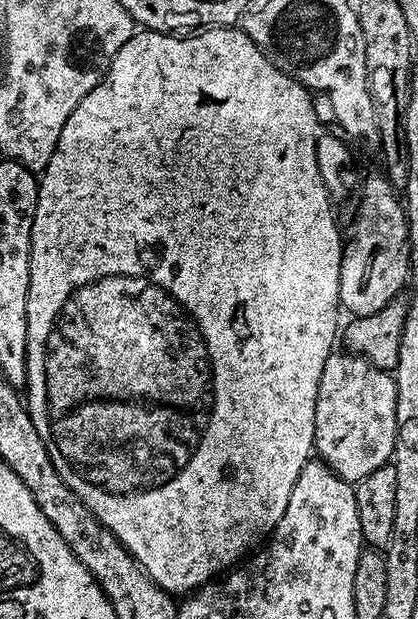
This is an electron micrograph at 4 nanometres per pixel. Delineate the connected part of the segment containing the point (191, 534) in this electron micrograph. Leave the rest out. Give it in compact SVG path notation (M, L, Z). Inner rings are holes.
M215 26L195 31L193 34L171 34L153 30L138 30L135 31L132 38L128 38L128 42L124 42L124 46L120 46L120 50L112 58L110 68L106 72L104 79L84 97L80 102L80 106L76 106L76 110L72 110L72 114L68 114L68 122L64 122L64 130L60 130L60 142L56 142L56 150L52 154L48 166L43 168L40 173L38 201L36 202L36 214L32 222L32 242L30 243L30 281L28 282L28 306L26 307L28 338L26 339L24 403L30 413L32 422L36 426L36 434L40 434L40 442L44 442L44 446L48 450L48 458L52 458L52 466L56 466L56 474L60 474L60 478L66 483L68 490L72 490L72 494L76 494L76 498L80 498L80 502L84 502L84 506L88 506L88 510L92 510L95 518L126 547L128 554L132 554L135 562L165 592L171 594L179 594L178 592L189 594L195 588L201 588L203 584L209 584L211 580L221 577L227 570L235 567L251 549L261 545L278 525L280 518L284 518L284 510L288 510L288 498L292 498L292 486L296 486L296 478L300 478L300 470L304 470L307 460L311 459L312 453L315 451L315 398L319 392L320 375L323 373L324 363L327 362L327 358L333 353L334 340L336 338L337 341L340 330L340 323L338 324L336 316L338 312L340 313L339 276L344 240L343 237L340 238L338 226L334 222L330 204L332 202L331 197L328 195L325 184L319 176L316 138L320 132L320 127L318 127L318 116L314 113L313 99L315 100L315 97L311 95L306 87L300 82L296 82L288 74L281 72L258 49L256 42L252 42L252 38L248 38L248 34L243 32L241 27ZM127 272L131 274L148 272L148 278L154 284L160 282L166 288L170 288L176 294L176 304L172 304L174 310L168 310L168 300L160 298L160 302L166 304L166 310L160 310L160 312L164 312L164 314L172 312L174 316L172 318L156 318L154 320L148 314L146 322L136 322L136 324L134 324L134 320L130 320L132 330L140 330L140 332L136 332L136 334L134 332L120 334L124 344L128 346L128 356L130 356L130 362L126 366L120 366L120 376L82 376L82 352L86 352L86 344L94 344L94 348L102 348L102 344L106 344L106 340L102 340L102 336L98 336L98 332L90 332L90 336L86 336L86 332L82 332L82 316L65 316L63 313L65 310L64 302L74 291L80 290L85 284L94 283L106 275L127 274ZM182 306L184 306L184 318L190 318L190 322L196 328L196 332L198 332L198 322L200 322L200 330L202 330L202 334L206 336L208 342L182 340L182 316L178 314L178 310L182 310ZM140 370L150 370L150 372L154 372L154 376L150 376L150 380L146 380L146 376L140 376ZM146 384L150 384L150 396L142 396L142 388L146 388ZM126 396L142 396L142 400L158 400L158 404L154 404L154 408L132 408L132 406L114 404L114 400L126 400Z

